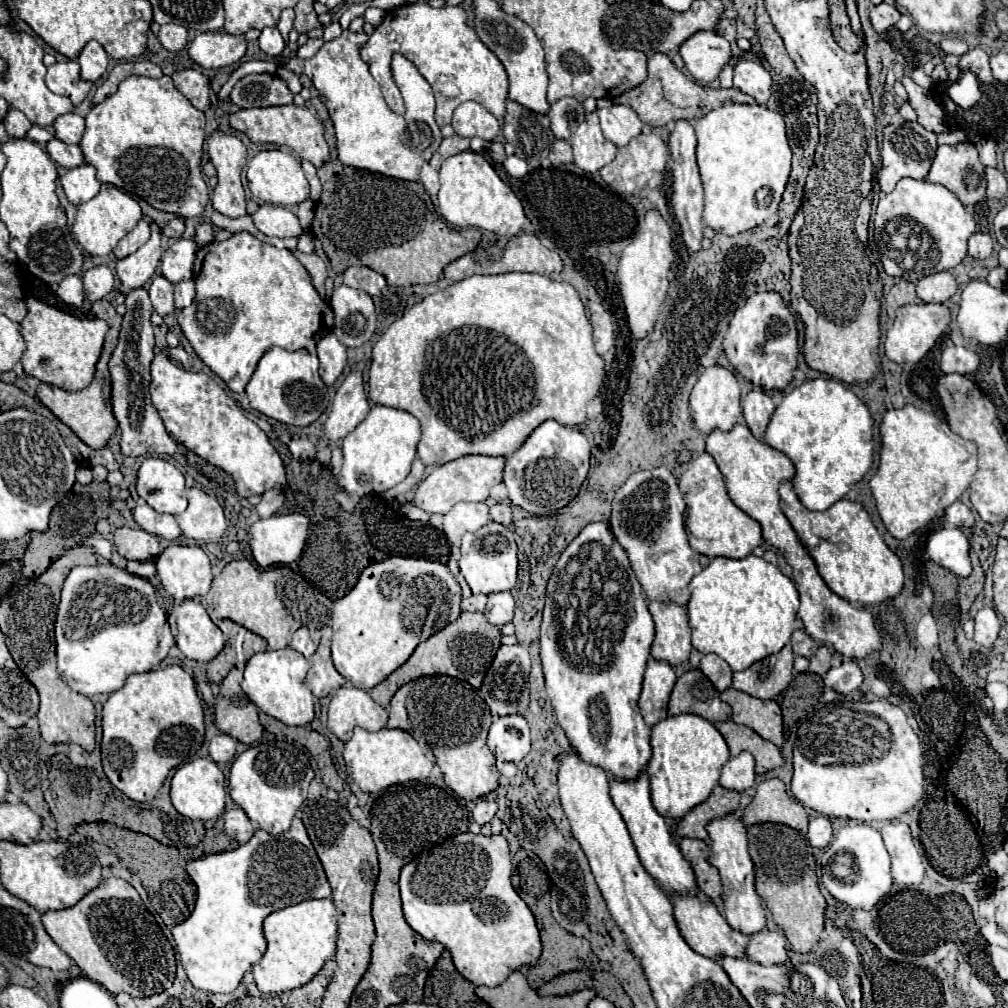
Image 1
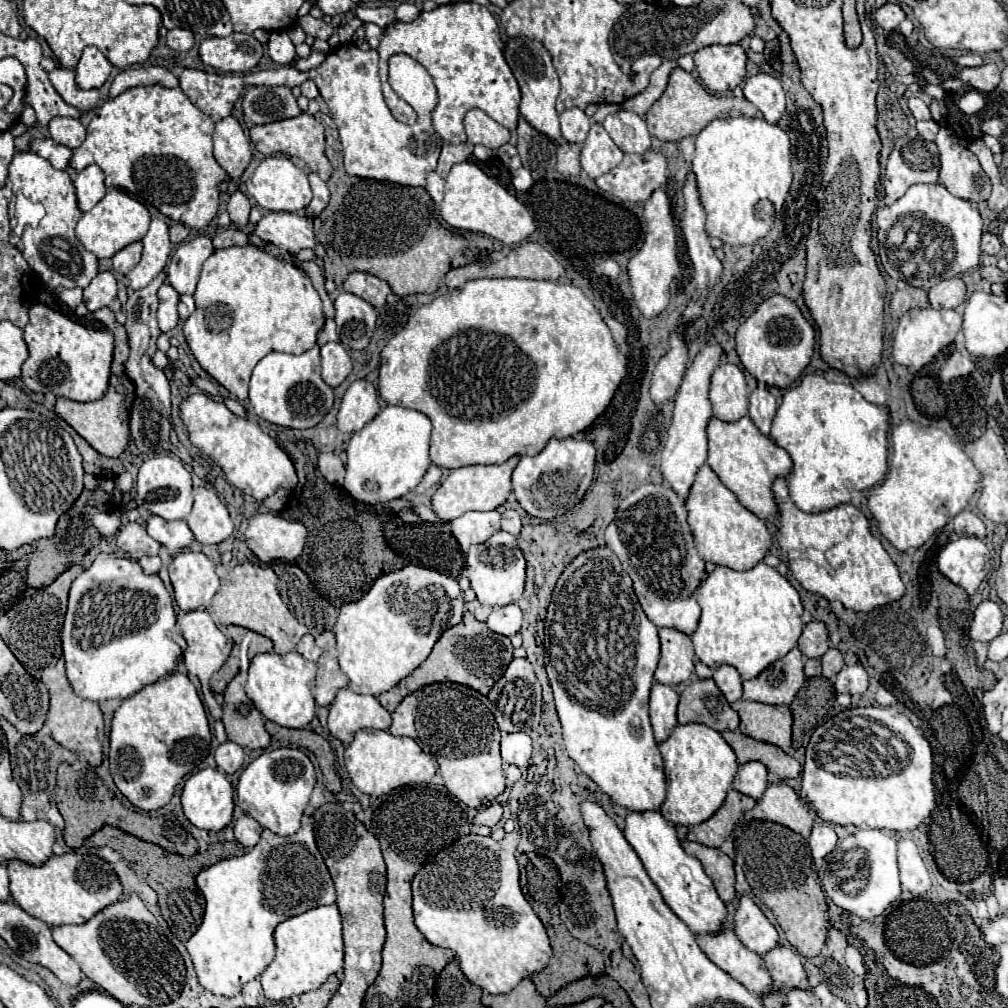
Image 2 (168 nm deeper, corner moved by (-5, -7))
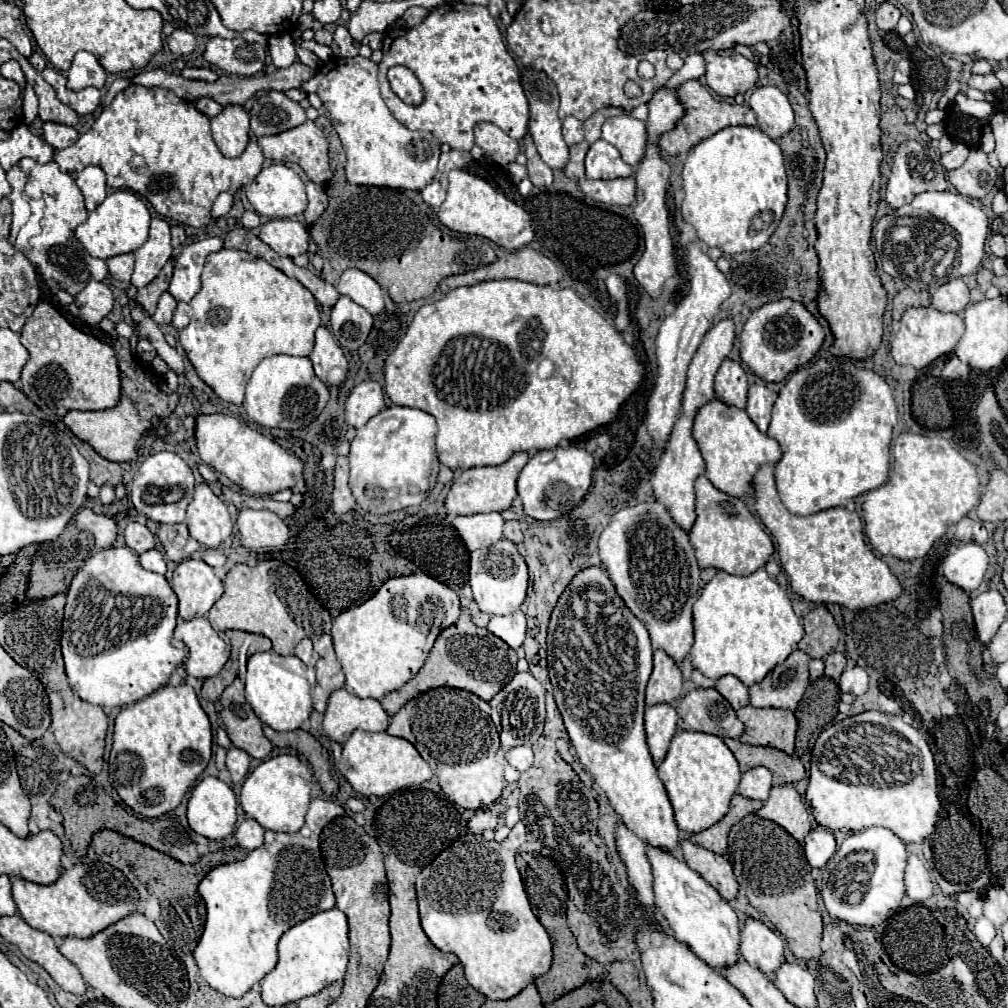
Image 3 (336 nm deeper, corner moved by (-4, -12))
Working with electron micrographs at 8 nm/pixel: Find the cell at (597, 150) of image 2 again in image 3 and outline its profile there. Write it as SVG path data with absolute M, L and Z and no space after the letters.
M598 140L590 146L586 154L586 176L588 178L604 178L604 180L614 180L614 178L626 178L632 176L632 168L624 164L620 158L620 152L604 142Z

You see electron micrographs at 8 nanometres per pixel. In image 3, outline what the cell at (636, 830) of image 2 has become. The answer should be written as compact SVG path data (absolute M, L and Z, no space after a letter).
M648 846L648 860L654 874L654 896L656 910L666 918L672 928L672 936L678 942L684 942L700 960L704 960L714 970L726 970L740 960L740 928L738 916L730 904L686 862L676 856Z

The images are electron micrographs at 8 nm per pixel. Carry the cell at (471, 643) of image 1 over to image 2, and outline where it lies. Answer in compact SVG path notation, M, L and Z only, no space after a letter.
M465 613L463 621L457 627L451 627L449 631L445 631L445 635L441 635L441 639L435 643L431 655L411 675L401 679L391 691L381 693L377 699L389 713L393 713L395 707L409 693L417 691L423 685L441 683L445 679L453 681L453 683L473 687L481 695L487 695L491 691L491 687L497 683L497 679L501 679L501 675L505 673L505 667L511 663L511 659L513 659L511 641L507 637L503 637L503 635L497 635L497 633L489 631L487 623L477 621L471 613Z

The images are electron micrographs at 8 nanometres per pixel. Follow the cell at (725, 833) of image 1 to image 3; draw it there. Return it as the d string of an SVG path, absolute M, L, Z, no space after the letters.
M750 918L740 936L740 954L750 966L764 974L774 974L784 962L784 940L762 922Z

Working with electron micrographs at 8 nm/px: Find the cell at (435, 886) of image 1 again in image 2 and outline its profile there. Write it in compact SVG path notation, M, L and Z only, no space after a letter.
M509 833L501 841L465 835L443 849L413 879L413 915L421 935L437 947L449 947L459 957L465 977L493 995L509 993L531 973L545 969L551 959L547 931L519 887L519 867L515 859L517 841L517 833Z

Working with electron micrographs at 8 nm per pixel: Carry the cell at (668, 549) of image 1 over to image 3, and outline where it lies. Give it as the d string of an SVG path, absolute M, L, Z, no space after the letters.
M650 500L616 512L600 534L598 548L602 566L614 582L616 592L646 626L652 648L664 650L680 666L694 642L692 604L702 588L700 568L688 534L678 528L660 502Z

